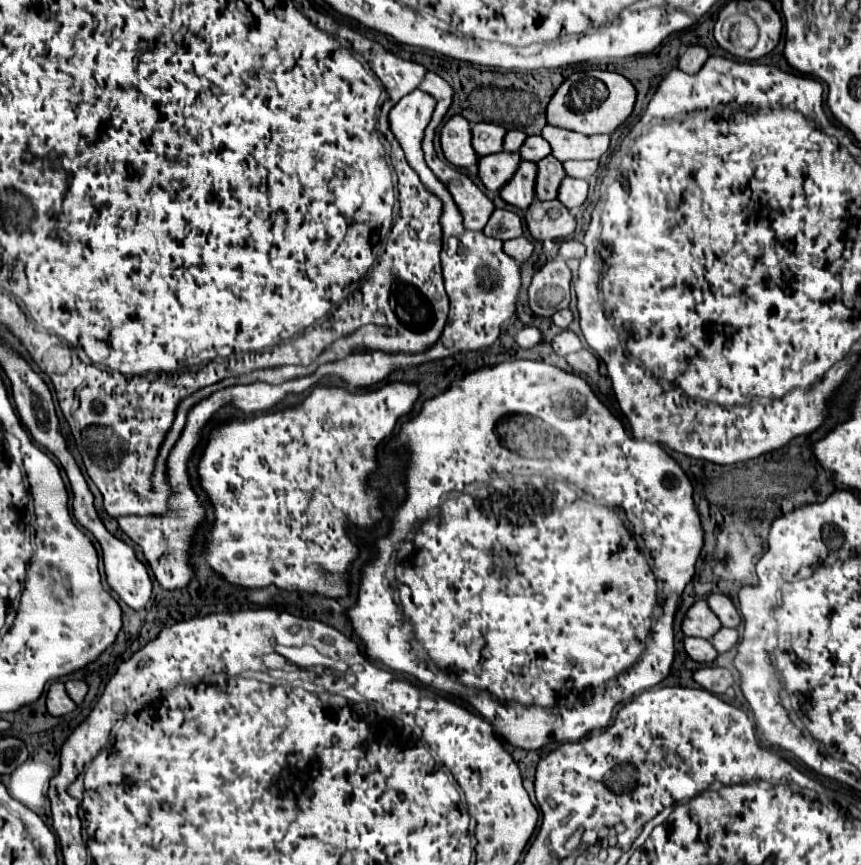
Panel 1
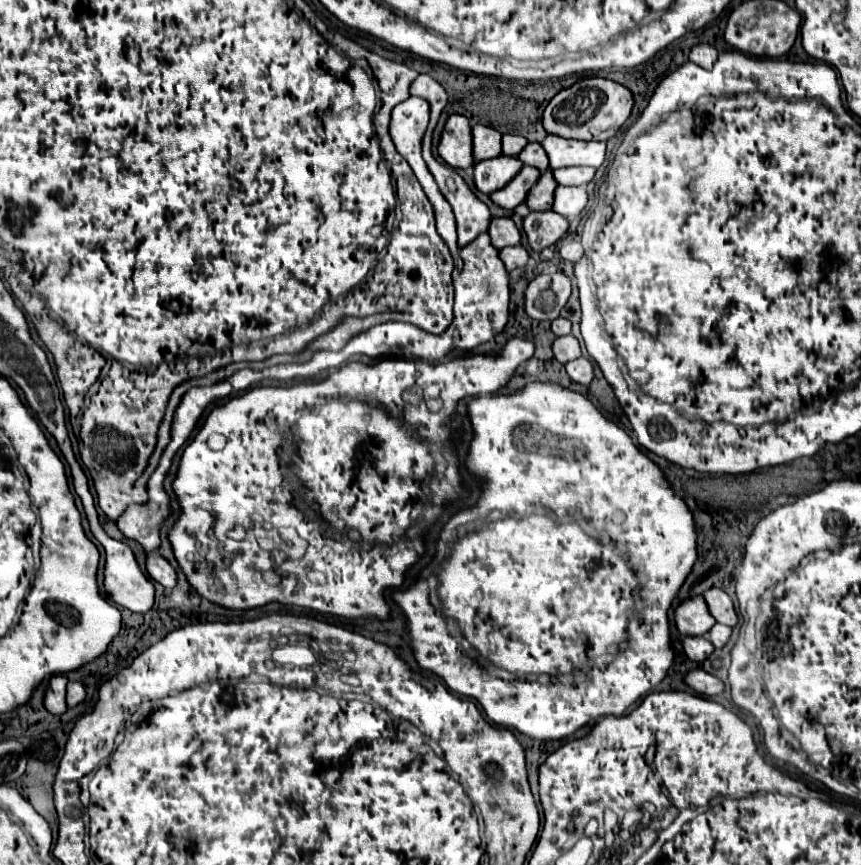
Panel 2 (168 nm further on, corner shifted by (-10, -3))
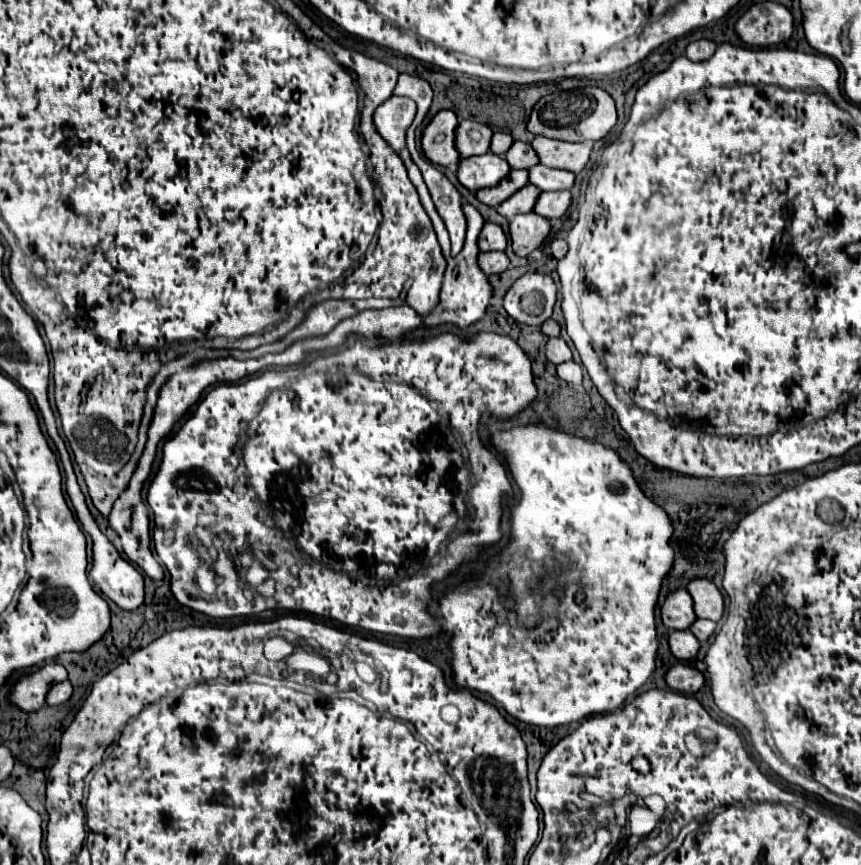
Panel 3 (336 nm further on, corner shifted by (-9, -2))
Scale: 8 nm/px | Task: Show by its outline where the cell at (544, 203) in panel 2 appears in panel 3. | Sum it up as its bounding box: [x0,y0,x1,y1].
[497,184,539,220]

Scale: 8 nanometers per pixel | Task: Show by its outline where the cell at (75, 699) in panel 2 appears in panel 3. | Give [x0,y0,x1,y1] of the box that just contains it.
[47,680,73,706]

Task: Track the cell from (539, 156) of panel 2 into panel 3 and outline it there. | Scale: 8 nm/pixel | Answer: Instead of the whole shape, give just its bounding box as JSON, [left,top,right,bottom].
[505,142,539,170]

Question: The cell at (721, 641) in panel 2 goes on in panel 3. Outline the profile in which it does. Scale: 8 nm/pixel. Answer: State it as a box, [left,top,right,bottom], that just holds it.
[689,618,715,642]

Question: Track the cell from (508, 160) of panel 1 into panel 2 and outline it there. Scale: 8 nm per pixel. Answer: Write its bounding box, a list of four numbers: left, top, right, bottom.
[474,155,524,195]

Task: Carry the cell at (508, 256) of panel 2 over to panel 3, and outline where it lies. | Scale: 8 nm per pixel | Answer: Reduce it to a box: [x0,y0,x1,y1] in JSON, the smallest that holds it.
[479,252,509,276]

